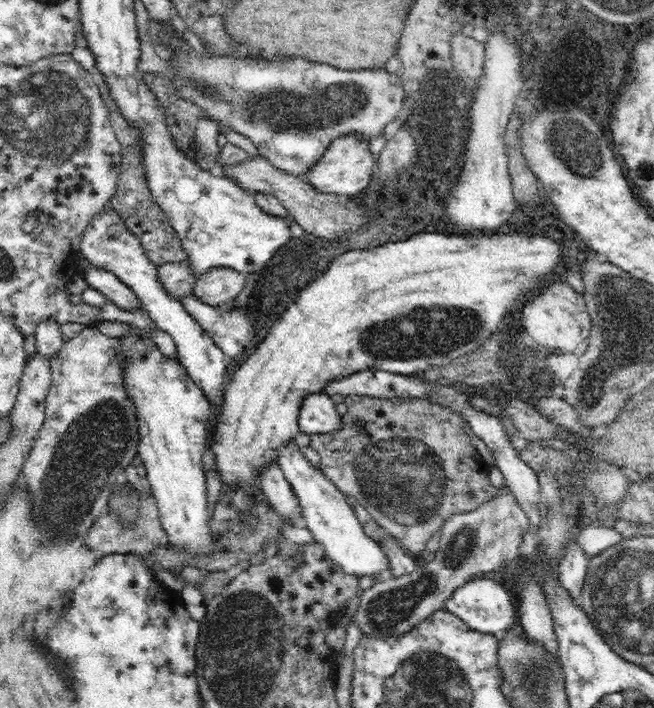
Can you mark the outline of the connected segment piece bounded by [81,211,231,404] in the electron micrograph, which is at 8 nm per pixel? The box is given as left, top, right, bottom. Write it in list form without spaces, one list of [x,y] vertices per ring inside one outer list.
[[[114,211],[108,214],[100,213],[93,225],[89,226],[88,233],[85,234],[81,244],[81,254],[91,267],[114,274],[120,282],[134,289],[140,302],[144,304],[145,312],[148,312],[151,320],[155,321],[157,328],[173,337],[177,348],[177,359],[190,373],[194,382],[205,390],[212,404],[222,402],[223,387],[228,377],[226,369],[231,362],[217,342],[214,342],[205,326],[202,326],[202,323],[186,310],[183,302],[166,296],[164,287],[160,286],[156,276],[157,266],[148,261],[138,239],[126,229],[126,225]]]

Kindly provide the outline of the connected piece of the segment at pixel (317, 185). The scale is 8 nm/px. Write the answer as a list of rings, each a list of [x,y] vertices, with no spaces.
[[[340,137],[330,142],[324,154],[314,162],[302,178],[312,185],[315,191],[330,197],[344,200],[360,194],[372,180],[373,158],[366,141],[354,140],[354,137]]]

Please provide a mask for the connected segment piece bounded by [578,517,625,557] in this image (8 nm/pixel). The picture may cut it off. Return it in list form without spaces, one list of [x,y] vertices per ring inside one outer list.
[[[600,517],[592,520],[592,524],[588,524],[586,528],[582,528],[578,535],[580,544],[590,557],[608,546],[614,546],[614,543],[624,538],[625,536],[616,529],[616,526],[606,526]]]

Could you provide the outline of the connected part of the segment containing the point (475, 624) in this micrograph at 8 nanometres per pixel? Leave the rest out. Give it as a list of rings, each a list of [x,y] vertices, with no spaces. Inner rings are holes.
[[[478,576],[469,582],[466,582],[461,588],[458,588],[451,598],[445,601],[447,610],[460,617],[472,630],[479,633],[505,635],[510,631],[514,624],[514,604],[512,604],[511,595],[504,584],[499,584],[496,580]]]

